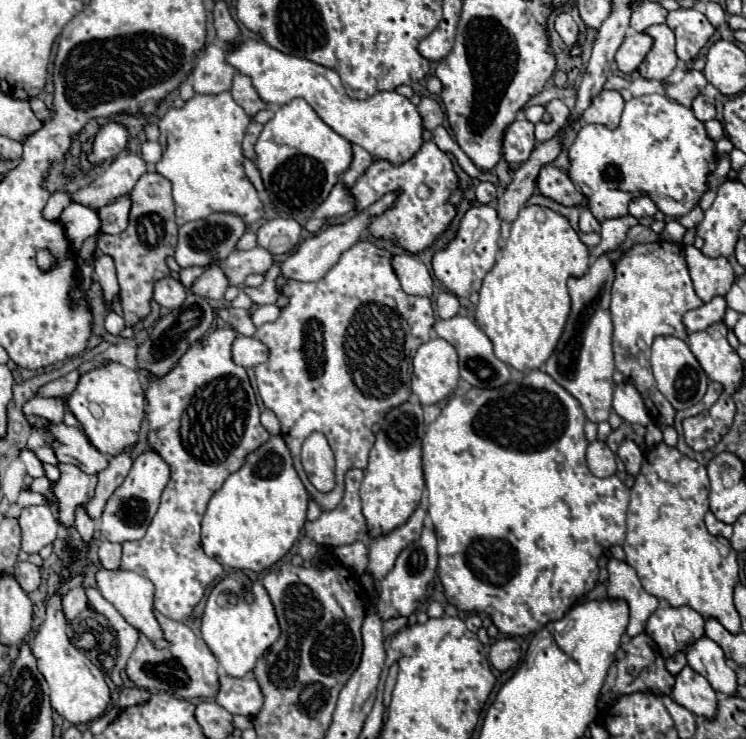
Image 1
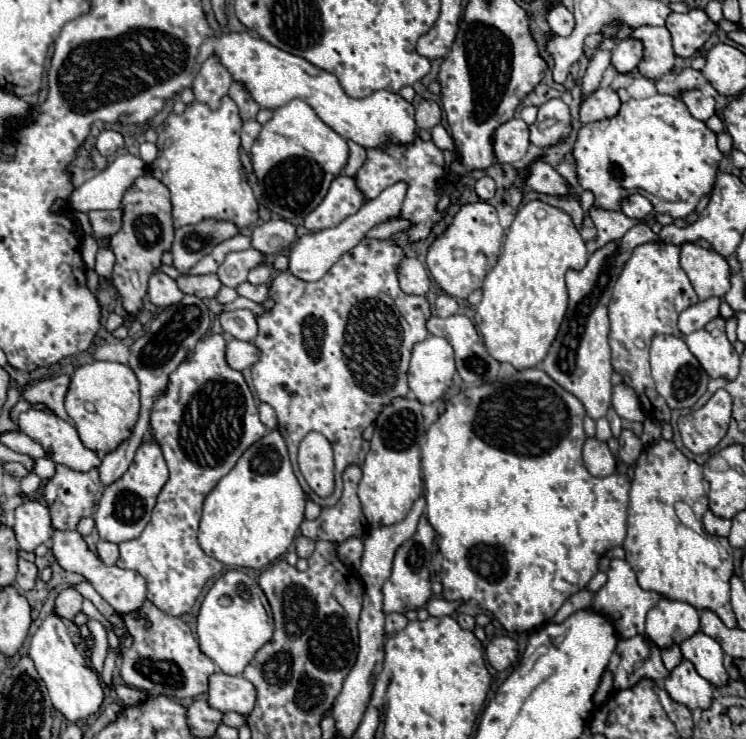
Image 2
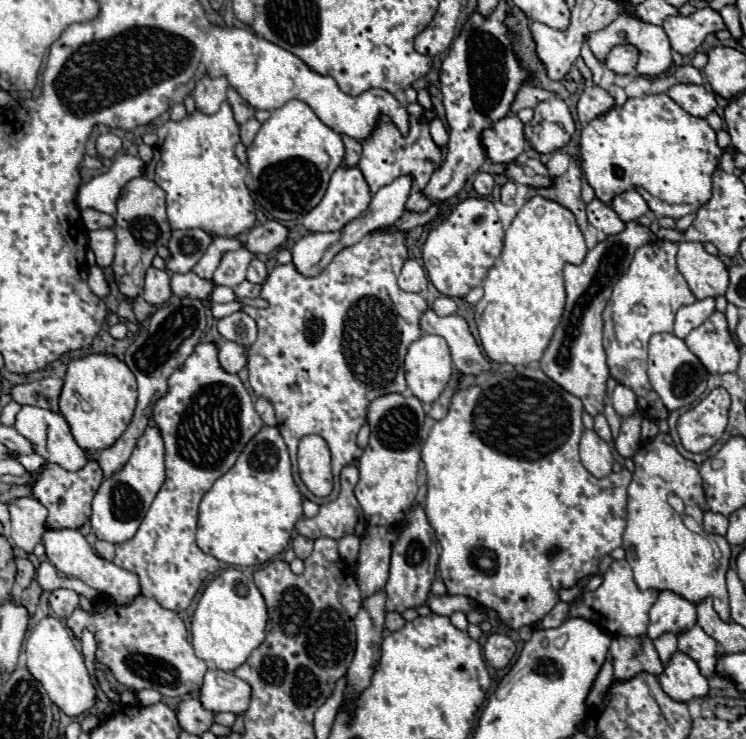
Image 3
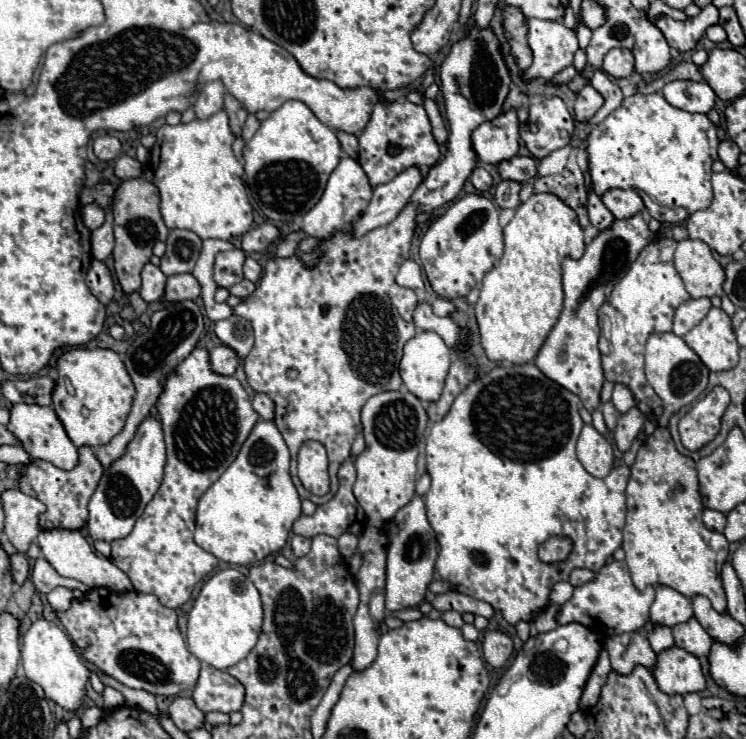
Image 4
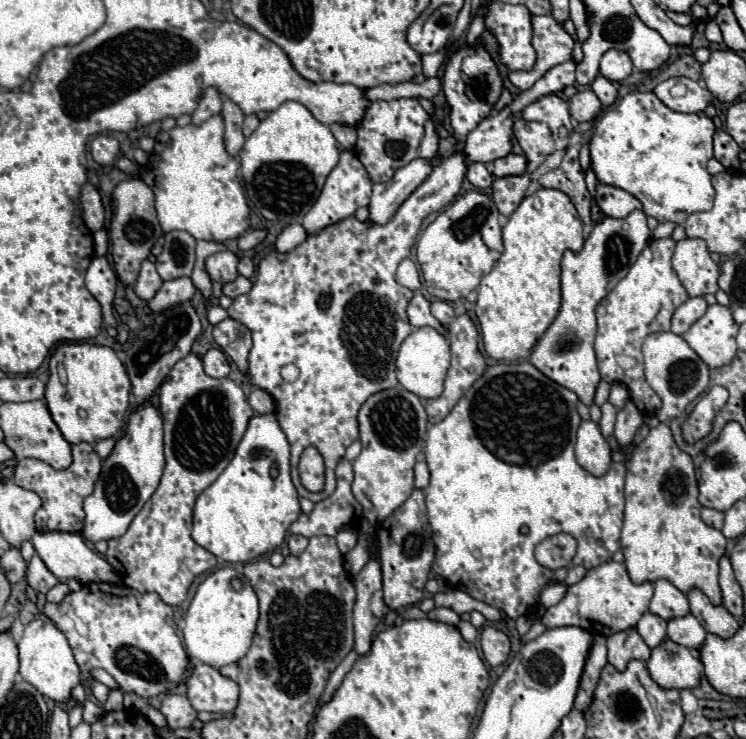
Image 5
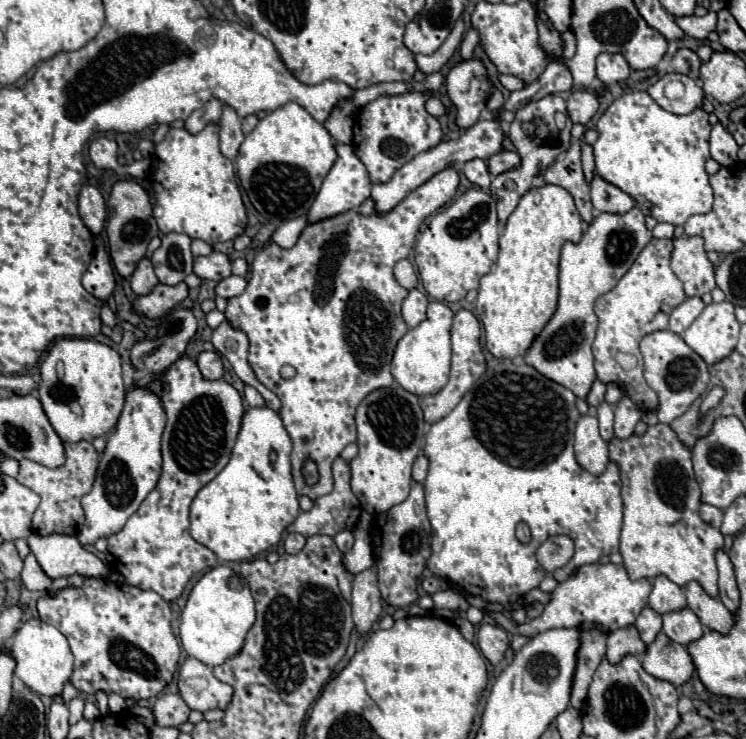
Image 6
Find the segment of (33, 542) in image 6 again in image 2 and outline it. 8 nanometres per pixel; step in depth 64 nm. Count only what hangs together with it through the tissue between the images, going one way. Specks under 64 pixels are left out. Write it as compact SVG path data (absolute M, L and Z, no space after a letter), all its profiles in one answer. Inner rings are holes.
M56 530L50 538L50 550L56 558L56 562L68 570L68 572L76 572L82 574L92 586L94 590L118 612L118 614L128 614L134 612L136 608L140 608L140 604L146 600L146 584L144 578L138 572L132 570L124 570L118 566L108 566L104 564L84 542L82 534L78 530Z

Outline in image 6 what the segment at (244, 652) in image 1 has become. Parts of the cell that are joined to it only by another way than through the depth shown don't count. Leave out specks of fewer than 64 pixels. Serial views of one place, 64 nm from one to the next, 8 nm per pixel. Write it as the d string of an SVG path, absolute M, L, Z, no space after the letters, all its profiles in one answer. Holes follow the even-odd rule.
M214 566L190 590L186 606L180 614L180 642L188 656L218 666L228 656L234 656L244 644L246 632L256 620L254 600L248 582L228 566Z

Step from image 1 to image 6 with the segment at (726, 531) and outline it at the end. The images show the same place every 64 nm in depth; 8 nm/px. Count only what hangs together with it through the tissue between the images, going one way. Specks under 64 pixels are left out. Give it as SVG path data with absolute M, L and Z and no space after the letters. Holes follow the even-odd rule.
M700 504L700 518L702 518L706 524L710 524L710 526L714 526L714 528L720 528L722 516L724 516L724 512L722 512L720 508L710 506L710 504Z

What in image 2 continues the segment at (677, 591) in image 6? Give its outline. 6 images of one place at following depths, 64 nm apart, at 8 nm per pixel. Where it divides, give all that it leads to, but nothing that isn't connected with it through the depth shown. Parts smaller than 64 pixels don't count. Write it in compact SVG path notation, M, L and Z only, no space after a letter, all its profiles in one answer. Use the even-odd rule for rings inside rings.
M660 598L660 602L648 612L646 636L658 646L670 646L672 642L680 644L688 636L700 630L700 614L688 602Z

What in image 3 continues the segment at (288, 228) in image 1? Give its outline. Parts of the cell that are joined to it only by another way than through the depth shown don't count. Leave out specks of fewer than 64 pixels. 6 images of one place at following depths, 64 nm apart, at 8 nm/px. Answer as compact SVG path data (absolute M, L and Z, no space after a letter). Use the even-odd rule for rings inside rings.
M268 220L250 230L244 248L250 250L252 254L270 254L280 246L284 246L286 238L288 238L288 230L276 220Z

